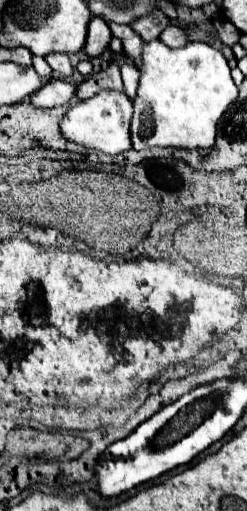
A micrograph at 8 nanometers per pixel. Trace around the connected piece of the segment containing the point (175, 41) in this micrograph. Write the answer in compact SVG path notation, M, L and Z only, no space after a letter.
M169 25L169 27L161 33L159 41L163 41L167 47L183 47L183 45L187 45L189 39L187 39L187 35L185 35L179 27Z

